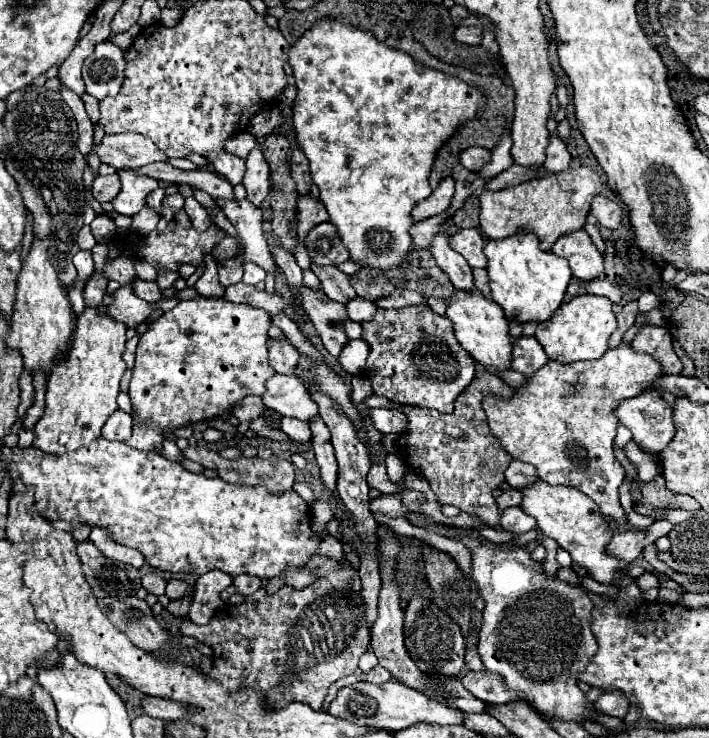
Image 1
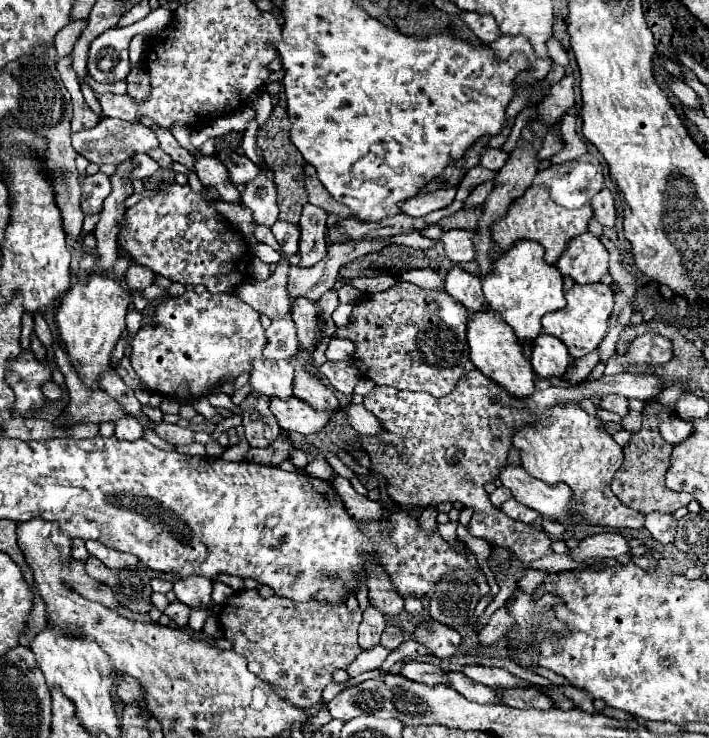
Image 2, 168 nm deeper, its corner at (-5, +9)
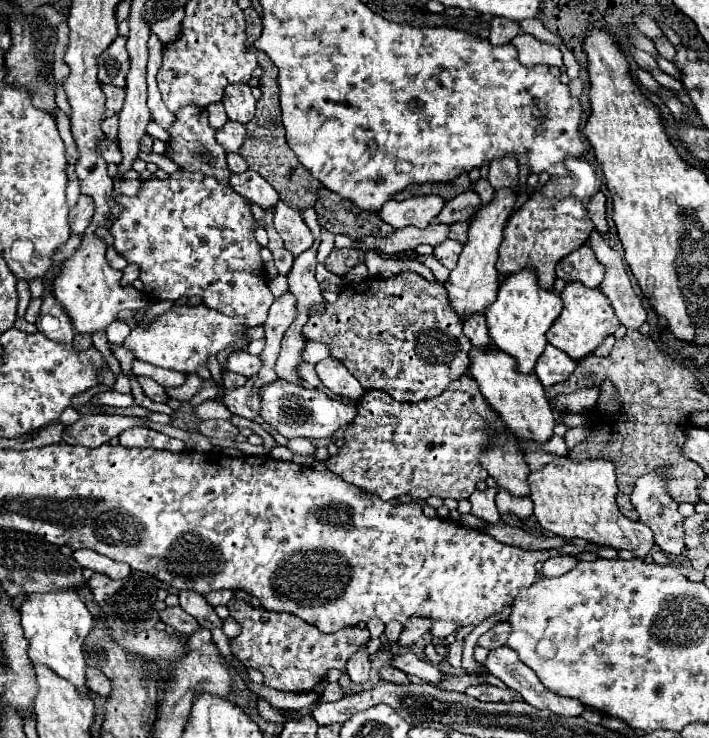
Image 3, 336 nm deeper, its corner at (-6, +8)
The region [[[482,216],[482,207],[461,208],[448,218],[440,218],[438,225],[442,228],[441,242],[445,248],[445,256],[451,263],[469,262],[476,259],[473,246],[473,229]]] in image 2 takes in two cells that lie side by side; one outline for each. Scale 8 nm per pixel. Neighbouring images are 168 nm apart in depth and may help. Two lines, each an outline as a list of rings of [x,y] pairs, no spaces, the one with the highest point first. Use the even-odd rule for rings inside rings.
[[[482,207],[477,208],[461,208],[456,214],[448,218],[440,218],[438,225],[443,232],[452,229],[473,230],[476,228],[477,221],[482,216]]]
[[[452,229],[443,232],[441,242],[445,248],[445,256],[451,263],[469,262],[476,259],[476,249],[473,246],[473,230]]]

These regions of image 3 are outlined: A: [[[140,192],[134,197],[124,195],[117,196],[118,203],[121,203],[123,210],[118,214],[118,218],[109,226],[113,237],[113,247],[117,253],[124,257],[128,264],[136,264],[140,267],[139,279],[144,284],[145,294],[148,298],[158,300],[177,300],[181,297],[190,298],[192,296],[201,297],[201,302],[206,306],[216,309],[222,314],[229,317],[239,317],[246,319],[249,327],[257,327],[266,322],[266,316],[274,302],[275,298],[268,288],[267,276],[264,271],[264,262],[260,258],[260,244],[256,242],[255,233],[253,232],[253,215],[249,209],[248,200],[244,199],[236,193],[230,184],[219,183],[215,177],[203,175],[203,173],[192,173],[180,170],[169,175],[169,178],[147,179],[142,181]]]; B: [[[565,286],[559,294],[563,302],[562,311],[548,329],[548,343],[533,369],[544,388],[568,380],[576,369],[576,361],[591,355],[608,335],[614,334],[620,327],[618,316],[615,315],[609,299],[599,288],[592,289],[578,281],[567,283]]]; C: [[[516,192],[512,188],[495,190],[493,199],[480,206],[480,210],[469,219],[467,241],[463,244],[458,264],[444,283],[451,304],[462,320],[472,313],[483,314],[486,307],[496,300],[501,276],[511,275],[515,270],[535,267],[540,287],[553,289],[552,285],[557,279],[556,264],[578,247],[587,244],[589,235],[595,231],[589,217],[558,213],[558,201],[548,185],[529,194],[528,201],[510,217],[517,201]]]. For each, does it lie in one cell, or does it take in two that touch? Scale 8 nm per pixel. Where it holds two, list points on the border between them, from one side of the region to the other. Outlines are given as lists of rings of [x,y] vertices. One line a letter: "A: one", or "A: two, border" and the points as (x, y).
A: one
B: two, border (548, 343), (550, 342), (554, 346), (561, 348), (575, 361)
C: two, border (509, 216), (502, 231), (502, 239), (495, 262), (496, 270), (501, 275)

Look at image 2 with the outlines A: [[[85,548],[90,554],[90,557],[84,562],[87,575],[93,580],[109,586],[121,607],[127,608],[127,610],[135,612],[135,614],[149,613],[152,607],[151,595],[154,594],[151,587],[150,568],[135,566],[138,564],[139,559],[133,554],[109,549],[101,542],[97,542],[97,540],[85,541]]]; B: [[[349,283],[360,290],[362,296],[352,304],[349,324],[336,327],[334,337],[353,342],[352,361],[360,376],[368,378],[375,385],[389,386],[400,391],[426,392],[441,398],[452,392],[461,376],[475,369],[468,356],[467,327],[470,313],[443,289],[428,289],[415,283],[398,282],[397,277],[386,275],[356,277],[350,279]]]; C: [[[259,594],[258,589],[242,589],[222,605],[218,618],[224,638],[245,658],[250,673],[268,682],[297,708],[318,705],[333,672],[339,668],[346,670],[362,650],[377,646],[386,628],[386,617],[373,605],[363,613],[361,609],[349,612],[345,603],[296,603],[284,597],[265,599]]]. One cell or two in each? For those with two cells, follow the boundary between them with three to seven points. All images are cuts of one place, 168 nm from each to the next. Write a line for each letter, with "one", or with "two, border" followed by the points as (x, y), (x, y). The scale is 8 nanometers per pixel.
A: two, border (90, 557), (96, 557), (102, 563), (112, 568), (130, 568), (135, 566)
B: two, border (398, 282), (381, 291), (362, 293)
C: two, border (362, 613), (357, 628), (357, 642), (362, 649)

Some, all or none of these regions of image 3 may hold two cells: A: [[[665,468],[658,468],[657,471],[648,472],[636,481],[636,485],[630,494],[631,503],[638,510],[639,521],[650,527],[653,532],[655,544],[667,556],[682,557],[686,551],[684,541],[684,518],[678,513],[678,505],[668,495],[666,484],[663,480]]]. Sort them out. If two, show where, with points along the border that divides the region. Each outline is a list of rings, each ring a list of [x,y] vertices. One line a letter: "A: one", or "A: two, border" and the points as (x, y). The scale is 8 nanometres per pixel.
A: one

